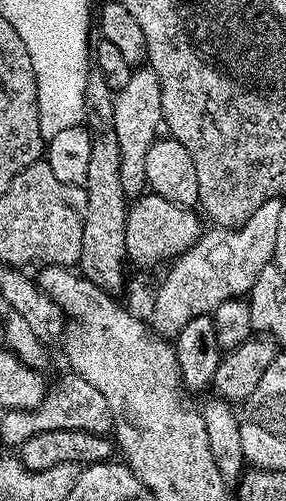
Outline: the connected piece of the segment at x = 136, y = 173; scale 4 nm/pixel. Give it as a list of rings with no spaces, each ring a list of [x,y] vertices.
[[[135,67],[124,90],[114,97],[114,129],[116,142],[120,142],[120,182],[128,198],[137,198],[147,191],[144,158],[148,158],[148,150],[159,139],[158,127],[161,129],[163,124],[160,78],[152,67]]]

